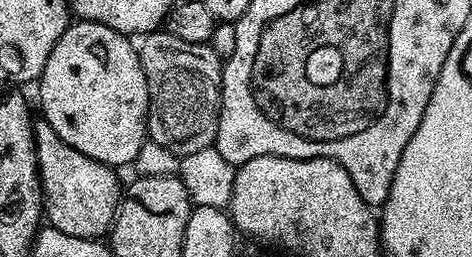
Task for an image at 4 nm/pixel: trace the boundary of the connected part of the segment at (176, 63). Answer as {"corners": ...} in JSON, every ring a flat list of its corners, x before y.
{"corners":[[167,30,148,33,140,41,139,55,143,74,147,78,147,94,149,95,148,139,152,143,171,150,178,158,195,154,195,150,214,147,217,138,217,119,221,113,222,57,214,54,208,44,183,42,183,38,175,38]]}

